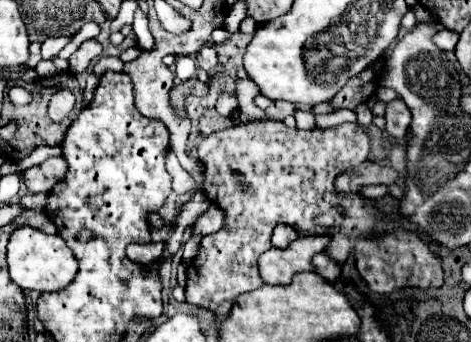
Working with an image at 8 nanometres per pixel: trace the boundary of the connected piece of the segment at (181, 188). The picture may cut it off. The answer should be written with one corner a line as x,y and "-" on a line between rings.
173,151
167,153
165,167
167,167
167,171
169,171
171,176
171,186
175,193
184,194
187,192
195,193
197,191
194,179
183,167
179,167
179,161
177,161

